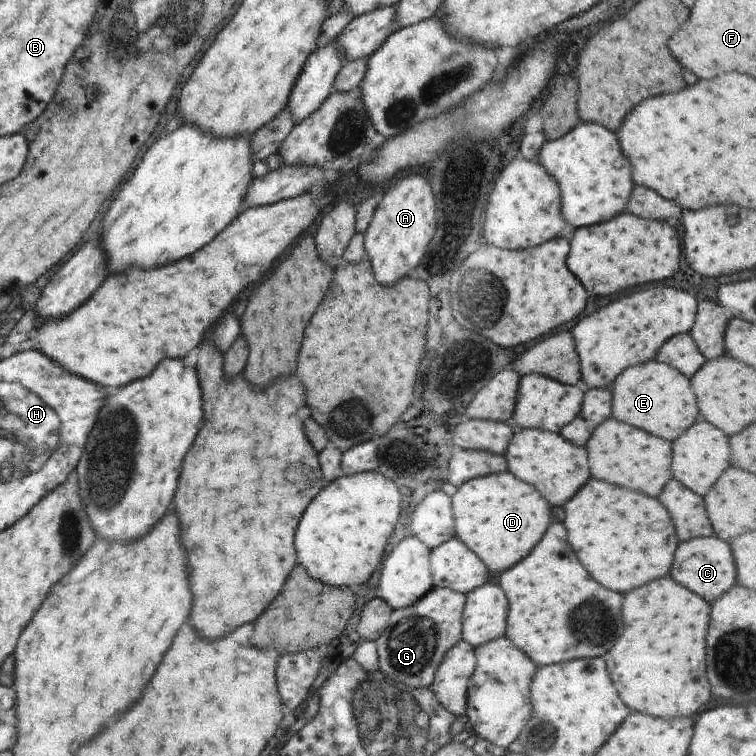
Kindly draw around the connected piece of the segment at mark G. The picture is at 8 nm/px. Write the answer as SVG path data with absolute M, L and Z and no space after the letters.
M433 587L414 606L393 610L386 630L375 642L379 658L378 670L406 686L429 687L434 682L436 670L446 652L462 640L465 602L466 595L461 592Z

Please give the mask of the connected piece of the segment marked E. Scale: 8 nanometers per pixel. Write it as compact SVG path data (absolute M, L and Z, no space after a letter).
M656 360L631 366L618 376L611 388L612 417L648 434L674 442L700 418L696 395L689 380L675 368Z

